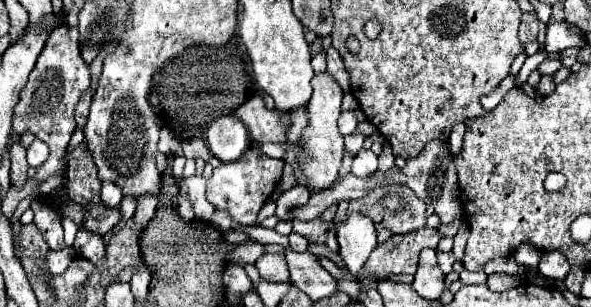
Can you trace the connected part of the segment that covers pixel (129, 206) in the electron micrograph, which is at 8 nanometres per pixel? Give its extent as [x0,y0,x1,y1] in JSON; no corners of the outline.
[112,198,136,234]

